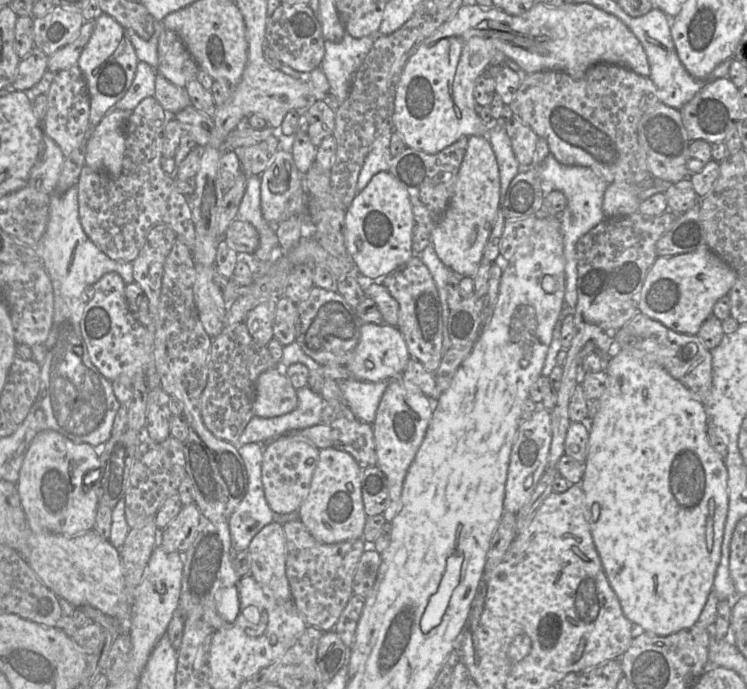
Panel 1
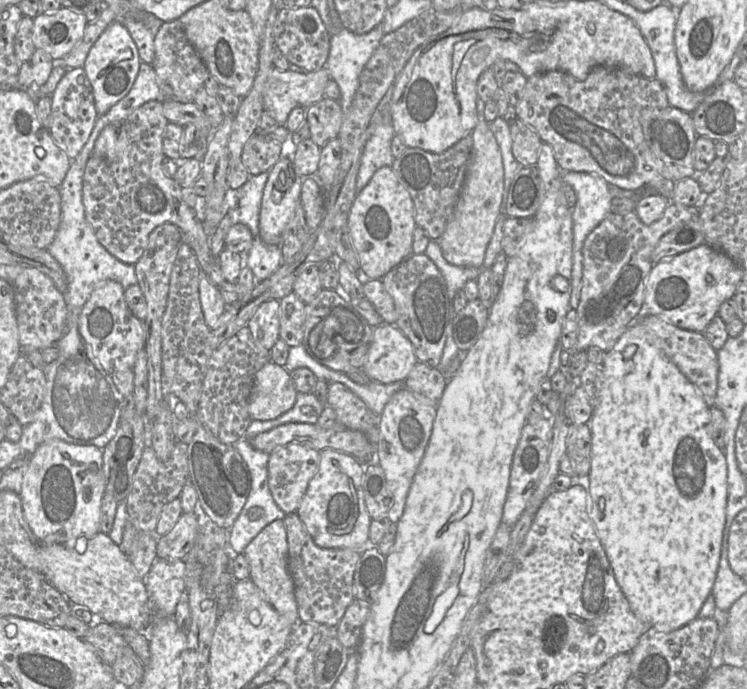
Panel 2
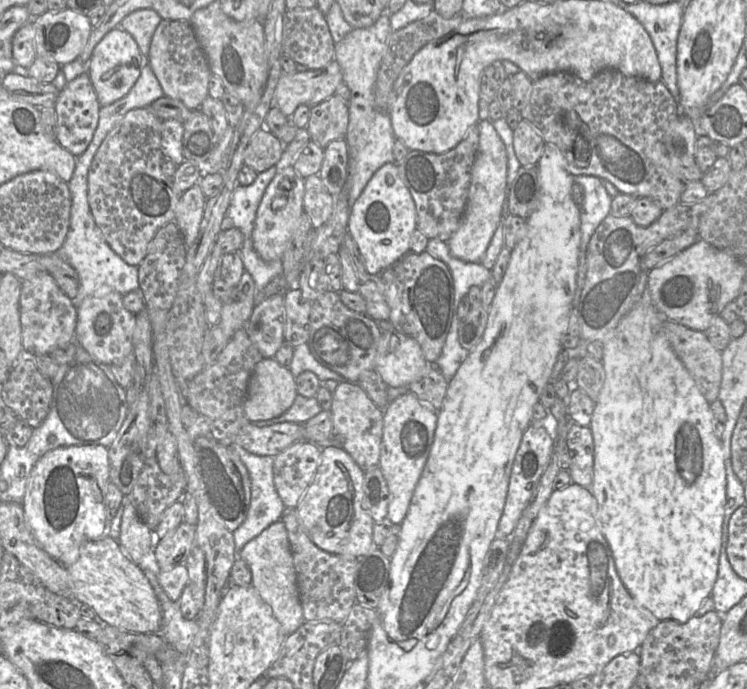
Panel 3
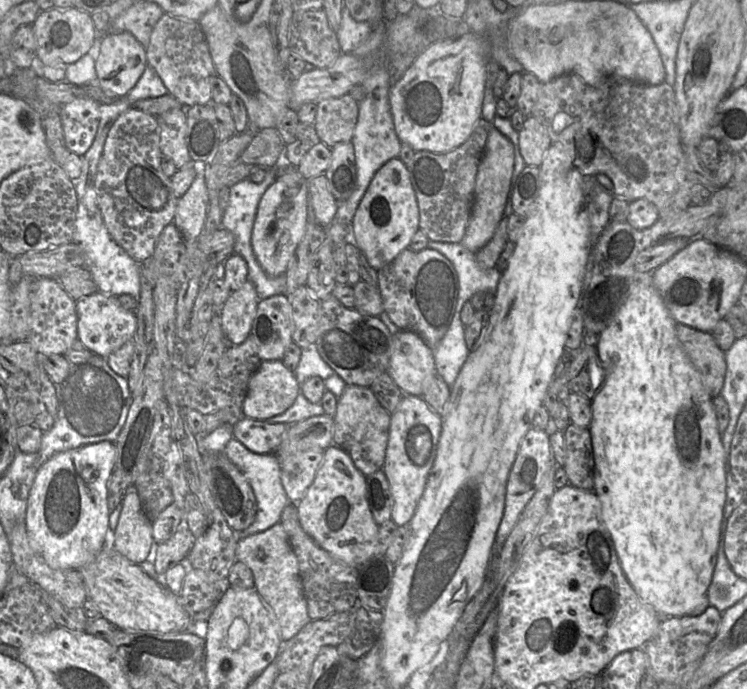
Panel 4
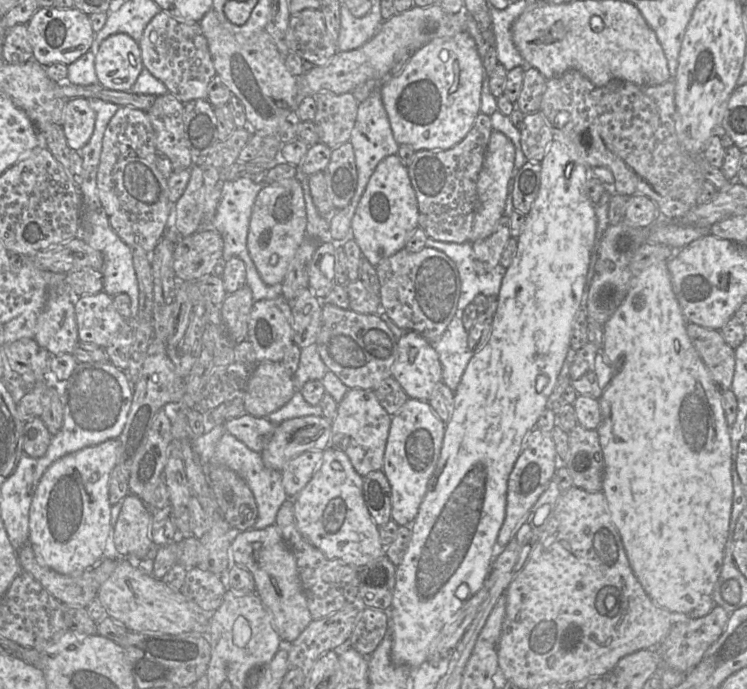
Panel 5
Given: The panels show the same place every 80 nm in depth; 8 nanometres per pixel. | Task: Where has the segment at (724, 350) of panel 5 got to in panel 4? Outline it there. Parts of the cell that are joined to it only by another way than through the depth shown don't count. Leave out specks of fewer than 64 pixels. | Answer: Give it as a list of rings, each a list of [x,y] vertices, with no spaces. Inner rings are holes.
[[[677,323],[676,333],[684,351],[699,372],[705,390],[712,398],[718,396],[726,373],[725,352],[719,348],[711,332]]]

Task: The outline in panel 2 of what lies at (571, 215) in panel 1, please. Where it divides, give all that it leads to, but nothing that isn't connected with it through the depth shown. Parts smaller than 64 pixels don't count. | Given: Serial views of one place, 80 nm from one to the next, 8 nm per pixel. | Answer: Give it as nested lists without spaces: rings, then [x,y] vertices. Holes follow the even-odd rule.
[[[562,171],[562,181],[573,188],[577,196],[577,202],[572,210],[573,222],[573,265],[572,265],[572,289],[570,297],[570,308],[577,310],[582,289],[583,276],[583,245],[587,236],[600,224],[608,213],[612,211],[613,197],[609,191],[609,184],[604,178],[597,174],[585,172]]]

